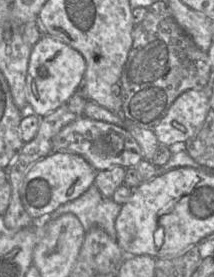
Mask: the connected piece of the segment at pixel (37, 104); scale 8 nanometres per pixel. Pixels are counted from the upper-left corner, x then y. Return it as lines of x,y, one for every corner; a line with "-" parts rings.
42,36
32,46
28,64
25,86
28,113
42,118
58,109
80,90
85,71
86,62
80,52
54,37

